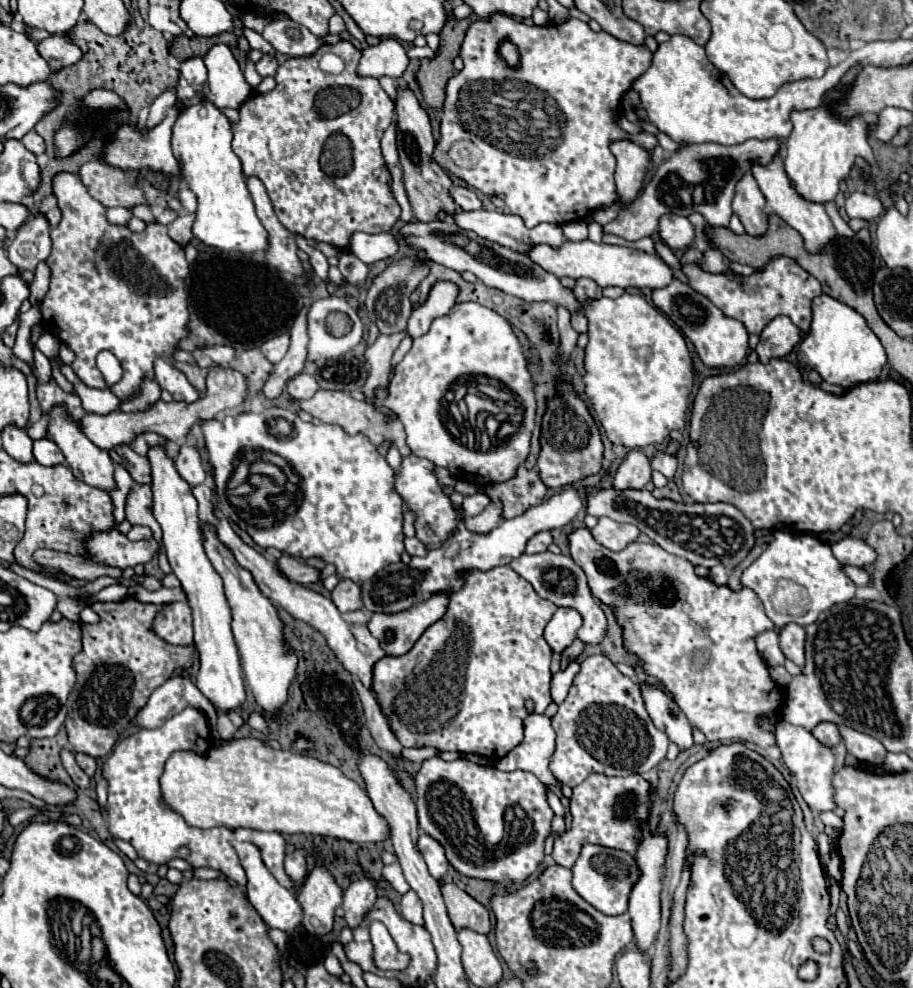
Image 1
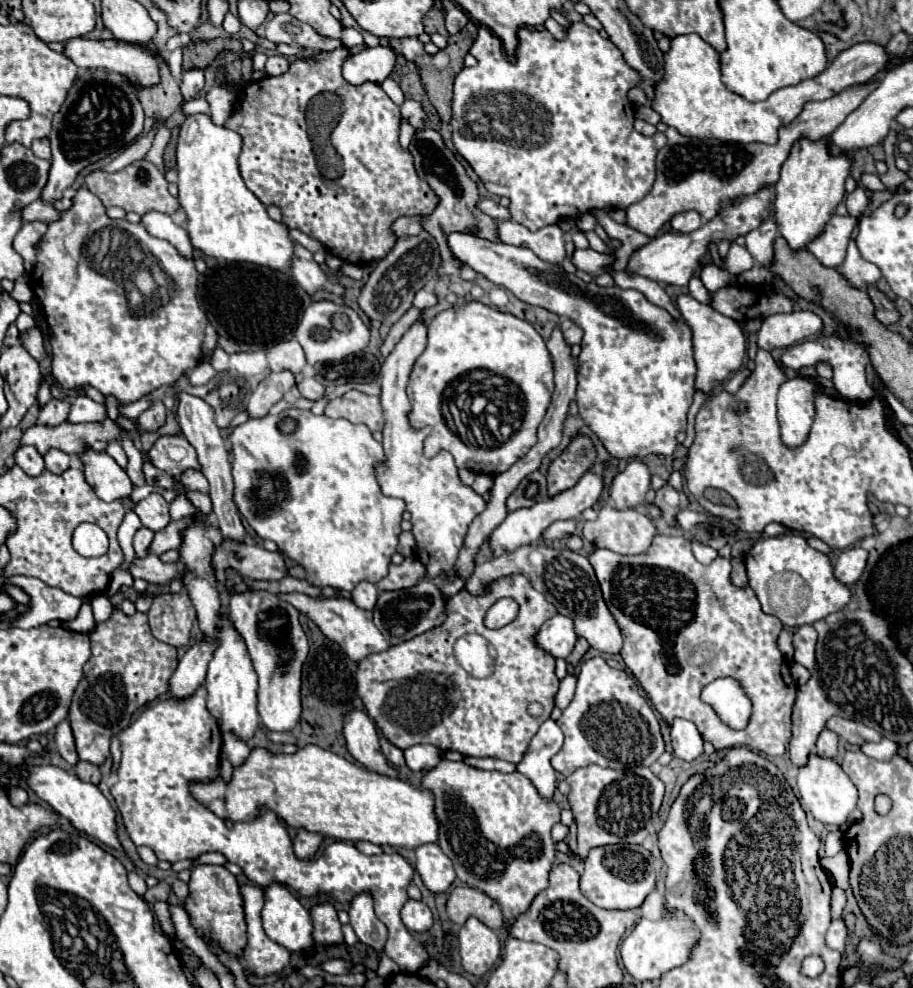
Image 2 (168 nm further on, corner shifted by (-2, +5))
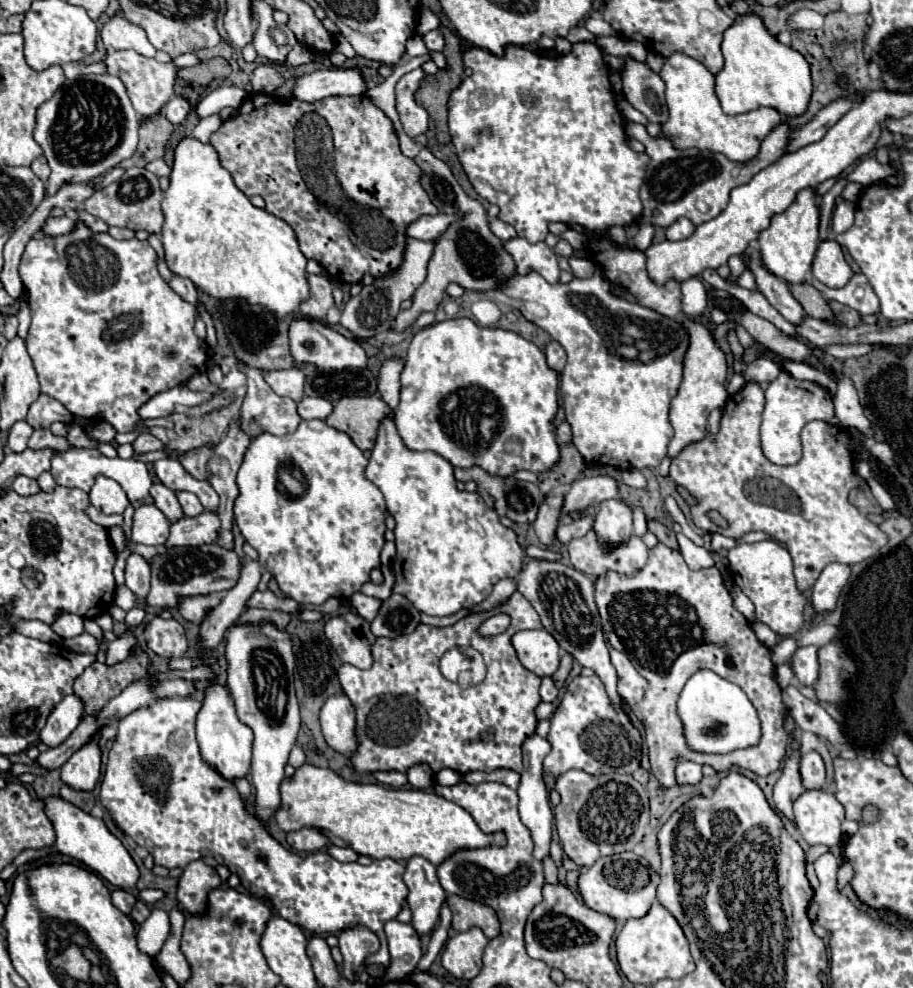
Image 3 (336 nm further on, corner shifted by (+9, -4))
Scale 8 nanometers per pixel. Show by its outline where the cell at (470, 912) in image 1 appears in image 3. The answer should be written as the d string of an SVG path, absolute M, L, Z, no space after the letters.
M447 896L447 904L453 912L453 928L457 932L465 932L473 926L481 928L487 938L499 936L499 918L493 908L479 904L475 900L467 900L461 896Z

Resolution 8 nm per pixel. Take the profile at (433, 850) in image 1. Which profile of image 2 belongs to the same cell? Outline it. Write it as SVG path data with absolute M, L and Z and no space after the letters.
M436 843L416 847L416 869L432 893L444 893L456 879L452 861Z

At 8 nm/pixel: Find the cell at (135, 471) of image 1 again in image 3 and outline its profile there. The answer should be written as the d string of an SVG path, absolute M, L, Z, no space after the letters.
M153 484L151 496L153 496L153 500L155 500L155 506L157 506L171 522L177 522L177 520L183 518L181 504L179 504L177 494L175 494L173 490L169 490L169 488L163 486L163 484Z

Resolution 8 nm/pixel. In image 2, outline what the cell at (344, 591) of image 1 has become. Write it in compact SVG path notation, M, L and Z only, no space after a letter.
M358 583L352 591L352 601L360 609L374 609L378 599L378 589L372 583Z

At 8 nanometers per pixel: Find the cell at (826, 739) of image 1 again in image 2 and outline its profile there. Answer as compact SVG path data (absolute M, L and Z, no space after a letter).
M824 729L816 741L816 753L822 757L836 759L836 749L838 749L838 735L830 729Z

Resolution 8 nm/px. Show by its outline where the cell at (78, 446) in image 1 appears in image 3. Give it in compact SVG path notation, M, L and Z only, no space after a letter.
M99 476L95 480L95 486L89 492L91 504L103 512L103 514L123 514L123 510L129 506L129 498L125 496L123 488L105 476Z

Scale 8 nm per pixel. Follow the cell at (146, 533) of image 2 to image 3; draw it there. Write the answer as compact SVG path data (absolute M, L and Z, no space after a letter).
M131 552L131 556L127 558L127 568L125 568L125 586L137 596L135 606L137 608L147 608L145 598L149 594L149 564L143 556Z

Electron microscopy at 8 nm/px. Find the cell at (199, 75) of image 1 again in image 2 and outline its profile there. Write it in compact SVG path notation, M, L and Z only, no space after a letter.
M200 69L184 71L182 83L180 83L180 91L182 91L184 99L196 97L202 91L202 87L204 87L204 71L200 71Z

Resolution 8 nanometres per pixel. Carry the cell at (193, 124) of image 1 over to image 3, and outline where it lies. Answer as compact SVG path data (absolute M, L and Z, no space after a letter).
M183 138L179 142L179 146L175 148L175 162L173 162L173 172L171 172L171 184L165 192L165 198L163 198L163 204L161 204L161 210L163 210L163 216L165 216L165 222L163 222L163 230L161 230L161 242L163 242L163 250L165 250L165 262L169 266L169 270L181 278L189 278L195 288L199 288L203 294L211 296L211 298L217 298L217 300L243 300L247 302L249 306L261 306L265 312L269 312L277 322L281 322L287 314L291 312L297 312L299 304L305 302L309 298L309 282L307 282L307 258L303 256L303 252L299 250L299 242L297 242L297 236L293 232L293 228L269 214L265 208L255 208L249 198L235 186L231 174L221 166L219 162L219 156L217 156L217 150L211 146L211 144L201 144L199 140L195 138Z

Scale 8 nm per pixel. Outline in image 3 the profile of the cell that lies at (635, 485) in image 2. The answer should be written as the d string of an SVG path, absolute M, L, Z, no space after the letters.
M605 500L601 502L599 514L595 518L593 530L597 532L597 540L601 540L603 552L611 552L617 544L623 544L633 534L633 510L621 500Z

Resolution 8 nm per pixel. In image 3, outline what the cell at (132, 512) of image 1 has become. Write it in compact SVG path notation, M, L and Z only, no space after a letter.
M145 504L135 510L131 542L139 542L147 546L161 546L169 538L169 526L171 522L163 516L163 512L157 506Z

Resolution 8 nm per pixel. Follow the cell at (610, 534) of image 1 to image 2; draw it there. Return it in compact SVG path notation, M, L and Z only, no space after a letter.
M602 507L598 511L596 521L586 521L584 523L584 539L590 541L594 547L606 547L610 551L616 551L620 555L638 555L644 553L650 547L652 537L656 535L656 527L646 513L640 509L614 509L614 507Z

